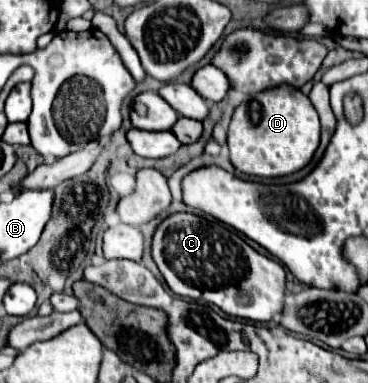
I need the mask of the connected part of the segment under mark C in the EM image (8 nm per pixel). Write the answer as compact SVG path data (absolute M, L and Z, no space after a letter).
M173 212L169 214L153 234L151 242L151 256L157 264L159 272L163 274L167 286L177 296L187 296L193 300L203 298L205 302L217 304L225 314L235 318L245 318L253 322L267 322L273 314L281 314L283 296L285 296L285 270L279 262L255 252L237 232L229 226L223 226L219 220L197 216L191 212Z

